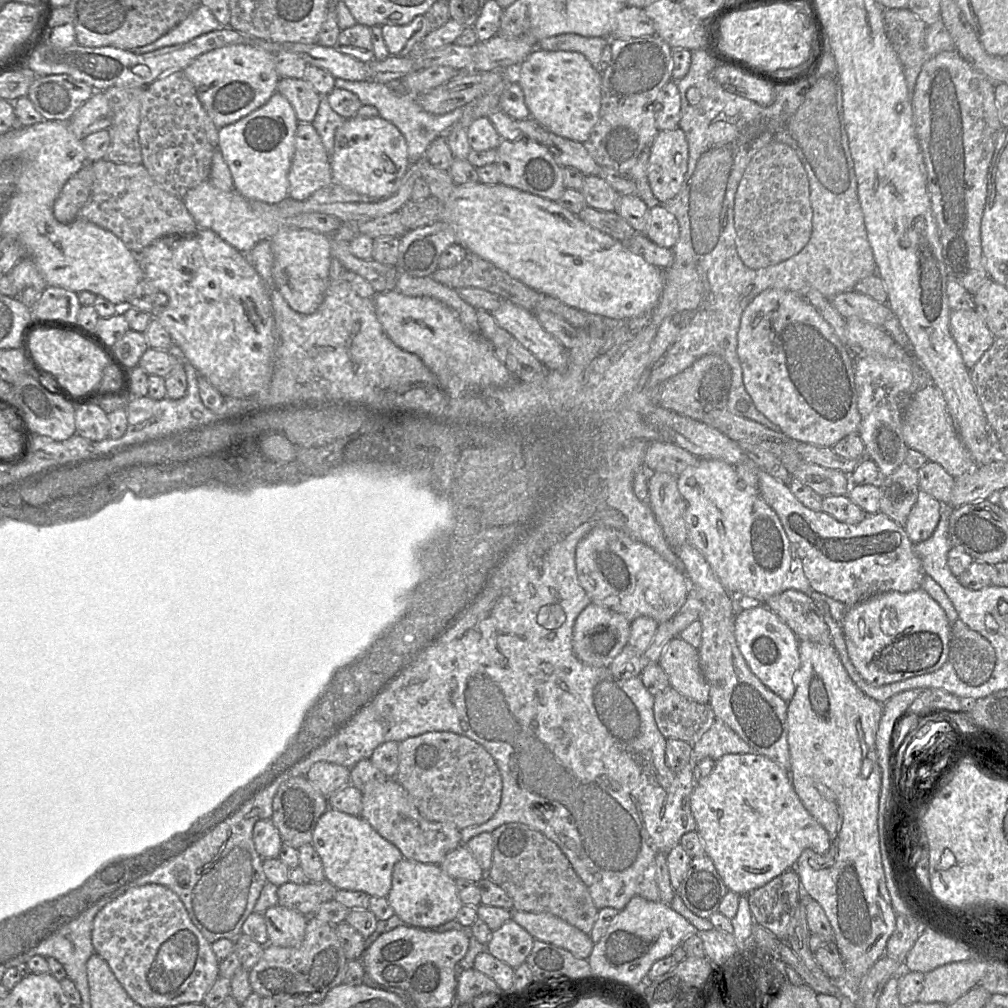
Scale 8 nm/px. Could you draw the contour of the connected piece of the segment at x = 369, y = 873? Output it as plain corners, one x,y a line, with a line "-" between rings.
331,808
318,819
312,845
322,861
326,880
338,890
362,891
369,896
387,897
392,886
393,867
403,858
401,851
361,816

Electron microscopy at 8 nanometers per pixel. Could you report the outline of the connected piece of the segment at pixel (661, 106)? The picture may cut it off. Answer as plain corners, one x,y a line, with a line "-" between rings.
676,81
664,86
657,99
656,127
659,131
679,127
681,119
681,96

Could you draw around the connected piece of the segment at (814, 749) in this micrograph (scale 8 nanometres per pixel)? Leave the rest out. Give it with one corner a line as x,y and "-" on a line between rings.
799,640
800,667
793,676
795,694
787,707
788,746
791,760
790,780
792,786
809,814
822,825
829,834
830,848
824,854
818,854
812,849
805,849
794,865
794,871
799,875
803,890
816,900
833,928
835,942
845,966
844,978
841,981
843,994
855,994
860,986
860,980
865,976
874,963
885,954
886,944
896,928
896,914
892,908
891,897
887,890
884,875
879,836
878,836
878,808
881,790
881,769
877,762
876,734
883,713
883,704
865,695
851,680
842,665
833,645
824,645
807,640

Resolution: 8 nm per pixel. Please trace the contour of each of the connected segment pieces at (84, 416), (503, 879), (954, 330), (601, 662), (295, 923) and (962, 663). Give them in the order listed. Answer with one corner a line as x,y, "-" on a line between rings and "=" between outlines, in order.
96,404
75,407
75,431
82,437
99,441
109,436
108,414
=
522,823
503,824
491,834
492,864
486,875
510,896
513,910
551,913
589,934
598,909
561,849
545,835
=
951,310
950,330
968,369
992,346
995,336
975,310
=
590,603
576,618
573,626
572,647
575,656
593,667
609,667
628,645
631,622
623,615
=
279,904
268,908
263,916
269,944
281,947
301,944
305,936
307,916
=
958,619
951,624
948,661
964,683
980,686
993,673
996,653
986,638

